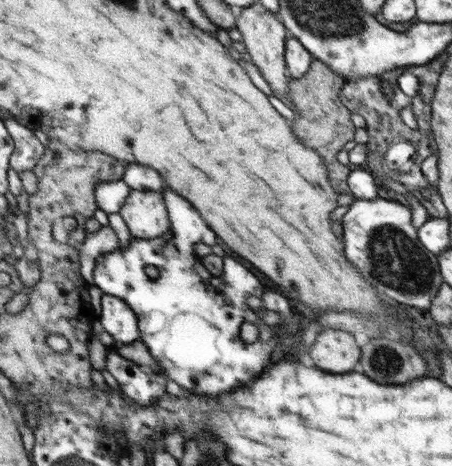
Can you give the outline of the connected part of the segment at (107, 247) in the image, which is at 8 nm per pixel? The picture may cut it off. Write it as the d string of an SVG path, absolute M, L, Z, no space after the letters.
M101 226L99 231L87 234L81 251L81 264L83 277L86 277L92 286L95 285L93 269L97 257L117 248L119 248L119 237L111 226Z

